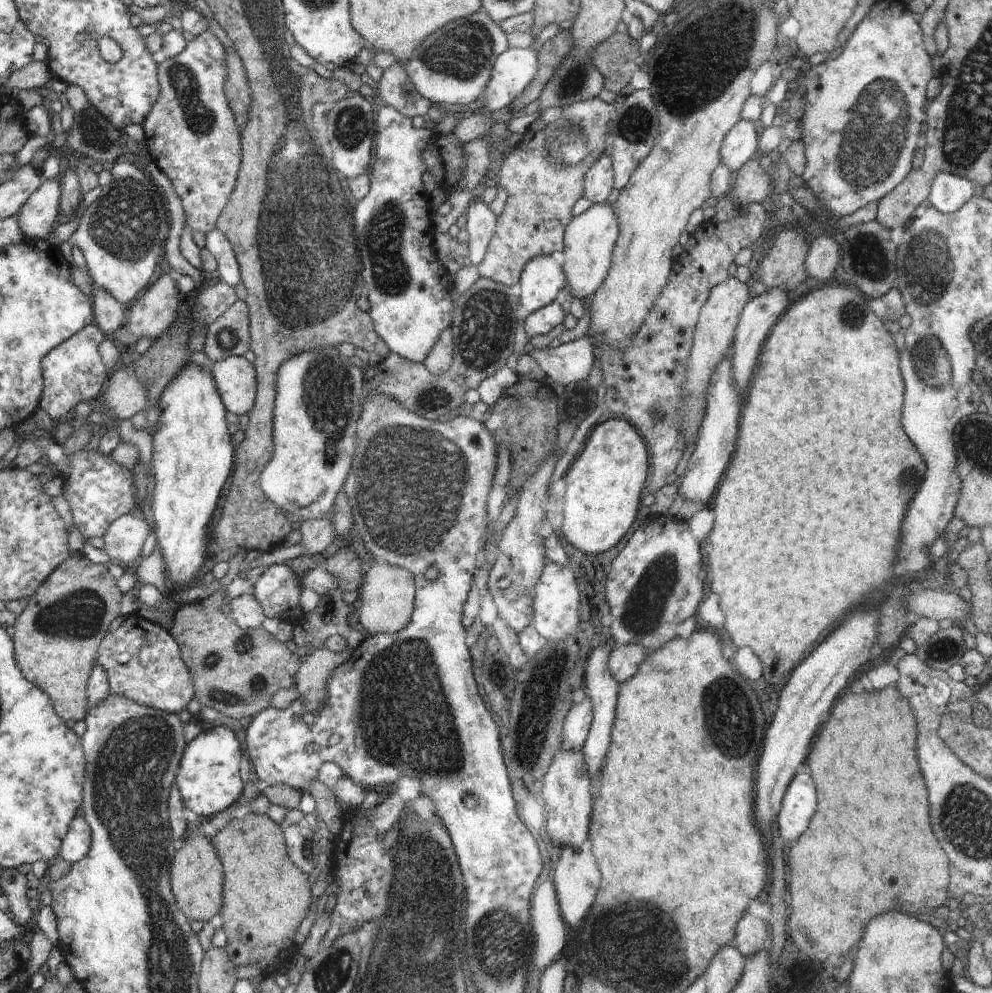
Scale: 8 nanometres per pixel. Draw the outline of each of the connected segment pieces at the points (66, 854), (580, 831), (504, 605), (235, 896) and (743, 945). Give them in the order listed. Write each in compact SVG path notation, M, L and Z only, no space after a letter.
M83 816L70 822L70 828L62 839L59 855L71 865L87 855L91 845L91 830Z
M557 746L542 784L541 795L545 802L545 829L552 842L559 848L566 845L579 849L589 833L589 822L593 811L591 778L582 750Z
M552 452L533 476L524 483L518 494L515 513L496 542L496 547L499 549L498 560L489 567L487 585L490 594L492 594L492 600L496 602L500 616L517 634L532 622L535 586L540 580L547 560L544 552L545 538L540 533L542 522L546 519L547 513L544 512L542 504L547 500L548 482L550 482L550 476L552 476L552 471L559 458Z
M248 813L243 819L231 818L222 831L218 831L210 838L223 866L223 905L220 918L227 936L229 959L236 966L256 965L264 972L267 970L284 972L290 960L298 957L299 949L294 943L294 936L309 912L312 901L311 883L308 880L309 876L292 864L284 846L283 831L282 826L268 815Z
M746 911L737 922L734 945L742 956L747 957L766 947L768 936L770 936L770 926L767 922Z

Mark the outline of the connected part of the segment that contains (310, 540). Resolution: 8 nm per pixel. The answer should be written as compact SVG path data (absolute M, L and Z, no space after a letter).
M330 515L302 521L300 532L302 533L300 544L306 548L304 554L324 552L336 536Z

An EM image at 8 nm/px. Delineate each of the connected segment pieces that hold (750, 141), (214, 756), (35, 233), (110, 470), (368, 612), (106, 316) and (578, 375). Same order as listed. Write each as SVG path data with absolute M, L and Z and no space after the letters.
M738 121L723 138L720 149L720 165L732 172L759 155L758 134L753 121Z
M224 726L201 732L186 745L177 772L175 783L179 788L185 808L198 816L212 816L226 810L233 804L240 803L242 796L242 779L240 779L240 742L236 735Z
M44 179L19 210L17 223L24 238L47 241L56 223L61 220L58 205L62 191L56 181Z
M85 446L68 457L72 472L65 477L66 488L63 495L69 502L73 524L86 539L104 536L112 522L119 516L128 515L128 512L138 505L135 500L133 475L129 469L123 469L111 461L109 456L98 454L97 449L88 451Z
M373 560L366 564L360 592L360 606L357 610L358 620L369 637L401 631L410 622L414 601L415 580L409 570Z
M94 287L92 294L93 313L99 329L111 337L125 322L128 306L118 302L109 292Z
M584 336L558 347L534 349L528 357L534 358L551 380L565 387L586 380L597 355L592 340Z

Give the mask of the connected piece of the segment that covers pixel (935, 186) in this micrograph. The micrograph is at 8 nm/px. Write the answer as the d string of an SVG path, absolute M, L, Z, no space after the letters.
M940 171L934 175L928 202L941 213L953 213L972 198L974 188L963 176Z

